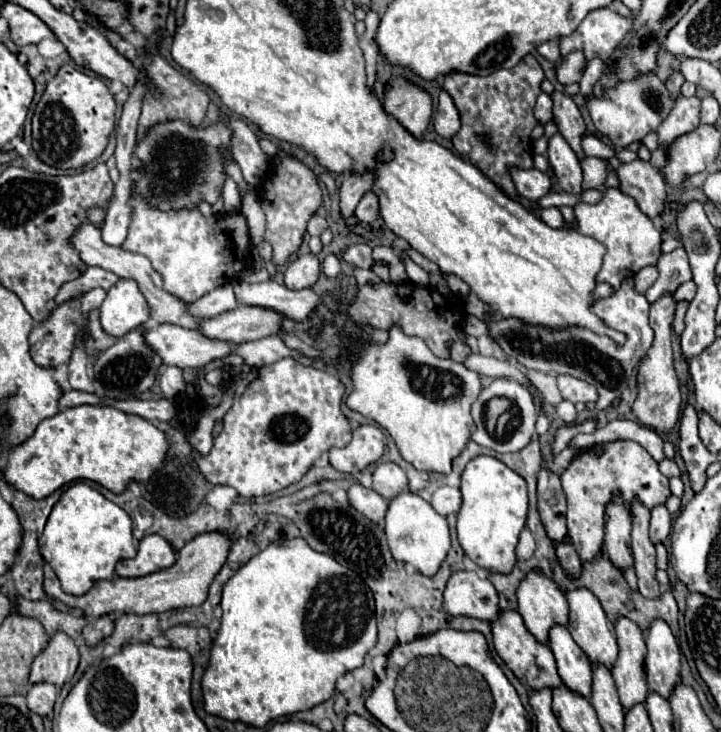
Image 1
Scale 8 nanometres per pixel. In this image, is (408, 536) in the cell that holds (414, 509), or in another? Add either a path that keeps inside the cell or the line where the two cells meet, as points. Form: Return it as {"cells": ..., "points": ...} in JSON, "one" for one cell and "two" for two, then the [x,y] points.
{"cells":"one","points":[[408,523]]}

